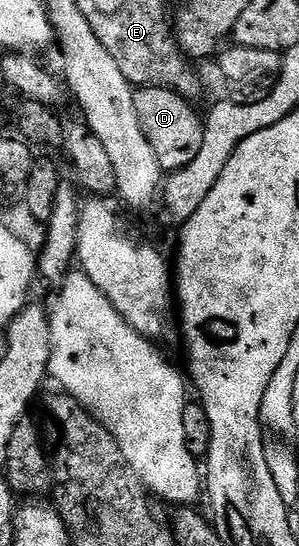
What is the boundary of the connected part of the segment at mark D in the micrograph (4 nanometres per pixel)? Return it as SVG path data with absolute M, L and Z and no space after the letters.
M140 87L135 93L137 105L137 121L141 121L141 129L145 132L145 141L153 145L153 153L165 173L181 171L189 161L201 153L201 141L205 119L194 111L188 100L182 99L169 89L156 87Z

